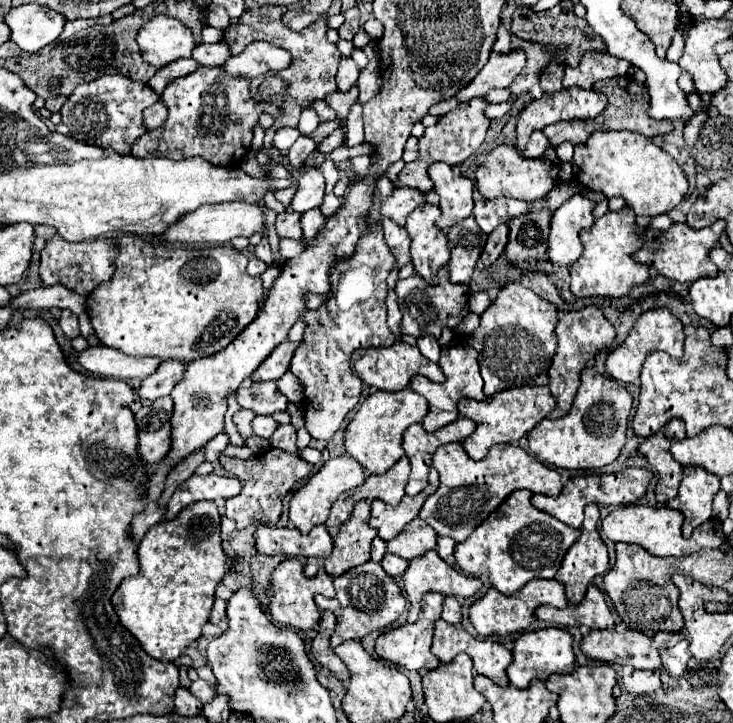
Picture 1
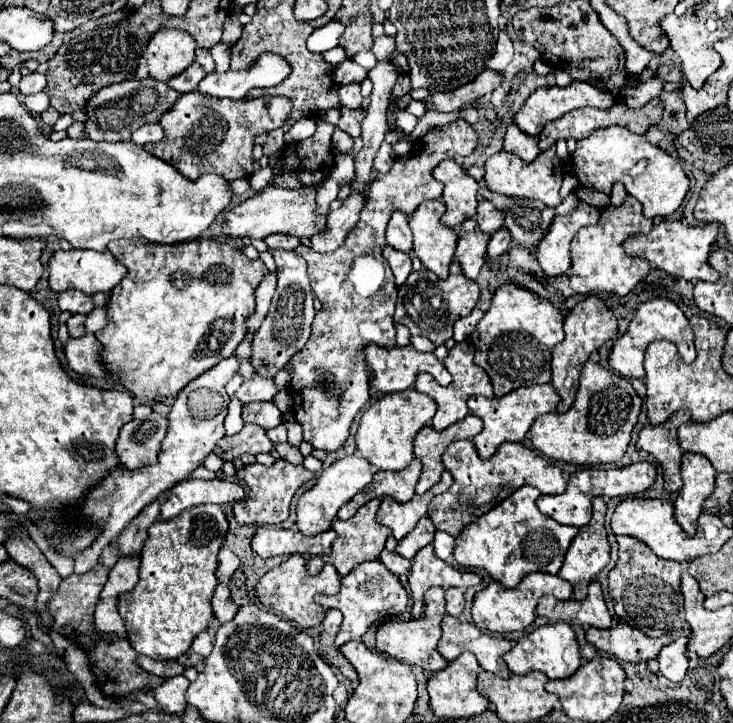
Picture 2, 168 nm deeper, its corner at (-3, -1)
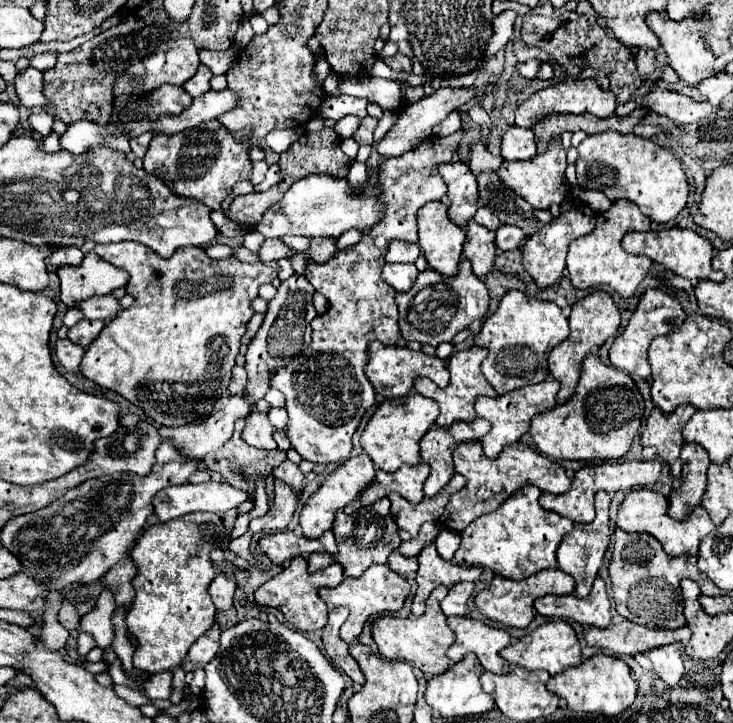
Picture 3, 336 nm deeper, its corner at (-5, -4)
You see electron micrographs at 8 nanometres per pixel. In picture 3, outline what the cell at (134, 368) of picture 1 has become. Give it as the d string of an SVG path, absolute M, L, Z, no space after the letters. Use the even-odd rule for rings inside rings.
M69 338L57 340L55 352L57 352L57 358L59 358L61 366L67 372L71 372L71 374L79 372L79 364L81 364L81 358L83 358L83 348L79 344L73 344Z

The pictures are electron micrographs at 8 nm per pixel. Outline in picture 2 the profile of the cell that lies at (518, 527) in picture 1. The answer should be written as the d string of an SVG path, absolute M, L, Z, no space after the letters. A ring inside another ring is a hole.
M523 485L521 489L513 491L505 501L501 501L501 505L485 513L485 517L479 517L473 525L467 525L467 529L457 535L457 545L453 553L455 561L465 569L487 571L495 581L505 587L515 587L527 573L533 571L557 575L563 557L579 529L571 525L561 525L543 515L535 505L539 495L539 489Z

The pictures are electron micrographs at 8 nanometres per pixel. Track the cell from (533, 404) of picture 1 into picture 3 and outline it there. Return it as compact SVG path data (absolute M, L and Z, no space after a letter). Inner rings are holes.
M547 378L543 384L535 384L535 386L525 386L513 392L507 392L503 396L495 396L495 398L487 398L487 396L479 396L475 402L475 412L481 418L487 418L491 422L491 430L485 438L481 438L481 446L487 458L497 458L499 452L503 450L503 446L517 442L527 430L529 430L529 422L533 416L547 412L551 408L557 406L555 398L559 392L559 382L555 378Z

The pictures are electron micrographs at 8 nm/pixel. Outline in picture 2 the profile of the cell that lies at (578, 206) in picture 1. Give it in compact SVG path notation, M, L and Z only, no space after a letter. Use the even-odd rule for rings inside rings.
M583 201L567 215L555 215L553 225L549 225L549 233L541 239L541 245L535 249L535 257L545 275L555 277L563 275L571 267L569 243L577 235L577 231L585 225L595 225L599 221L599 209L587 205Z

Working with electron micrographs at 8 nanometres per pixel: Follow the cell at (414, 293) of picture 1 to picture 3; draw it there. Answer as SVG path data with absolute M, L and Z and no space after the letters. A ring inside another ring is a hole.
M463 260L455 276L439 276L439 272L431 268L419 272L413 288L405 294L397 294L397 306L403 338L407 342L417 340L437 348L443 342L451 342L453 336L467 328L473 320L481 320L485 316L489 306L489 292L485 284L471 272L471 264Z

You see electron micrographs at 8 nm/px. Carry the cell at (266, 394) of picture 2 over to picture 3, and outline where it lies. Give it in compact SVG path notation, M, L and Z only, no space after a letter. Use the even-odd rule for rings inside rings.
M245 394L231 396L203 424L179 428L161 426L159 434L163 440L173 440L173 444L179 446L185 456L203 460L205 454L221 448L233 436L235 422L247 418L251 412L253 402Z

